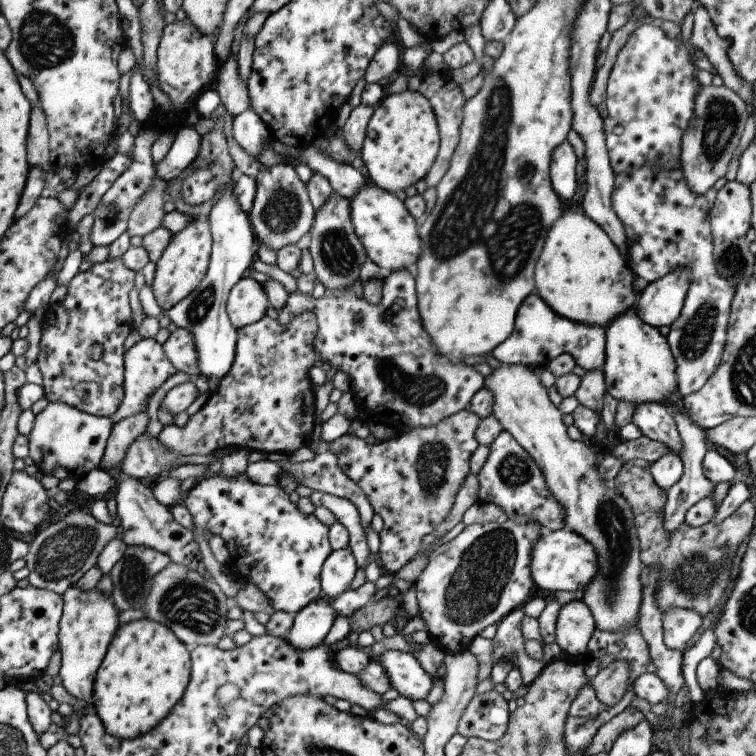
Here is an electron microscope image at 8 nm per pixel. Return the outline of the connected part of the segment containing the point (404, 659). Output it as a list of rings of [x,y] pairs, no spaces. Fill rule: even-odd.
[[[385,650],[381,655],[369,651],[372,661],[380,662],[390,678],[390,686],[406,699],[423,700],[430,692],[433,682],[422,669],[414,654],[400,650]]]

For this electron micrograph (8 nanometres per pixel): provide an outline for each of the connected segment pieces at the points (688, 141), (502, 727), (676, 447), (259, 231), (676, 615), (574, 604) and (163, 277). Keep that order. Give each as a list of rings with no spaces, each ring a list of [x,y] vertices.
[[[724,85],[718,88],[701,86],[695,104],[692,122],[682,136],[681,170],[688,188],[696,196],[704,196],[720,178],[725,177],[740,144],[749,114],[744,100]]]
[[[494,689],[476,694],[460,718],[457,733],[467,740],[471,737],[484,741],[500,740],[510,724],[508,703]]]
[[[643,403],[636,406],[631,422],[651,440],[666,444],[670,450],[680,457],[682,440],[677,430],[674,416],[662,403]]]
[[[276,164],[264,168],[254,180],[256,196],[249,213],[249,222],[257,243],[264,242],[274,252],[278,252],[282,246],[297,245],[310,232],[315,212],[307,186],[298,177],[296,168],[289,164]]]
[[[670,608],[663,612],[663,642],[670,650],[686,652],[688,644],[702,625],[698,612],[686,608]]]
[[[579,597],[562,606],[556,624],[555,642],[571,659],[585,659],[594,630],[596,626],[592,612]]]
[[[205,218],[192,220],[184,230],[172,234],[168,246],[156,263],[156,274],[154,274],[152,283],[154,297],[162,311],[171,310],[179,304],[204,279],[211,258],[213,242],[210,222]]]

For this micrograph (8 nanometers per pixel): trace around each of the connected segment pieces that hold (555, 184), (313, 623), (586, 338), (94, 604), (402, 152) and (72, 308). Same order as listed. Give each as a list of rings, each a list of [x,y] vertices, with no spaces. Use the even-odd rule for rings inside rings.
[[[564,140],[560,148],[556,148],[556,152],[552,154],[552,164],[550,164],[552,188],[560,200],[566,202],[571,200],[578,188],[575,174],[578,155],[579,152],[572,149],[568,140]]]
[[[323,596],[295,615],[293,626],[285,637],[290,648],[294,646],[294,650],[300,652],[323,645],[337,614],[337,611],[328,604],[331,601]]]
[[[534,292],[518,308],[515,319],[515,328],[511,336],[504,343],[496,346],[491,354],[494,359],[506,365],[522,364],[526,367],[545,367],[561,356],[570,354],[576,363],[587,372],[590,370],[603,370],[606,359],[606,338],[604,327],[572,322],[562,316],[556,315],[548,304],[541,300]]]
[[[73,585],[64,592],[63,616],[59,623],[59,649],[61,650],[59,676],[62,678],[62,686],[72,695],[72,698],[92,703],[98,668],[119,628],[118,614],[119,611],[111,598],[104,596],[96,588],[86,592]]]
[[[410,89],[385,98],[374,108],[359,156],[364,161],[366,177],[374,185],[393,193],[405,191],[423,180],[434,164],[440,147],[439,128],[430,102]]]
[[[121,257],[85,265],[68,284],[66,298],[45,310],[36,364],[42,373],[43,390],[49,402],[62,402],[96,417],[112,416],[118,410],[124,397],[124,341],[134,329],[128,294],[135,286],[135,273],[122,264]],[[95,344],[103,348],[102,359],[98,361],[89,356]]]

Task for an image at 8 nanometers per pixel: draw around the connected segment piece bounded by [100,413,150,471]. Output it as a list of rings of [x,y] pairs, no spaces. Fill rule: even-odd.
[[[139,413],[126,416],[112,426],[100,468],[104,466],[108,471],[121,464],[128,452],[128,446],[136,440],[136,436],[140,436],[144,430],[147,430],[148,424],[150,424],[150,418],[147,414]]]

